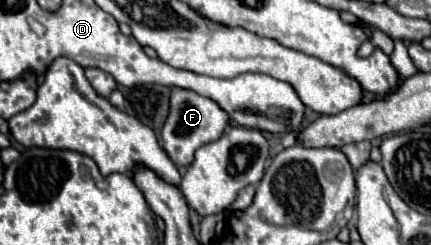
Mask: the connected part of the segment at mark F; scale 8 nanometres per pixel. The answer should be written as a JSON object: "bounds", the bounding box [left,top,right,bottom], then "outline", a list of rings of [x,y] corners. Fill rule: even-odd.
{"bounds":[161,89,229,167],"outline":[[[173,89],[169,117],[161,129],[161,147],[177,167],[187,167],[201,145],[217,141],[223,135],[227,123],[229,117],[225,117],[225,111],[215,101],[209,101],[189,89]]]}

